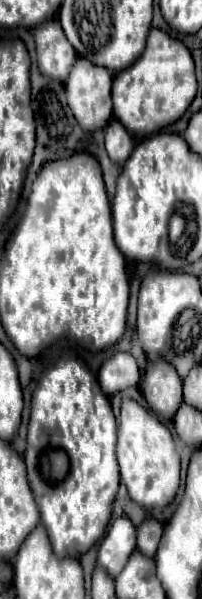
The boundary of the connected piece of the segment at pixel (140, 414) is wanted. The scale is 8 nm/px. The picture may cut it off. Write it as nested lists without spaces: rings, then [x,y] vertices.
[[[125,399],[119,417],[117,461],[121,469],[121,483],[127,487],[129,497],[145,511],[165,509],[173,503],[179,489],[179,453],[175,449],[169,429],[137,401]]]

